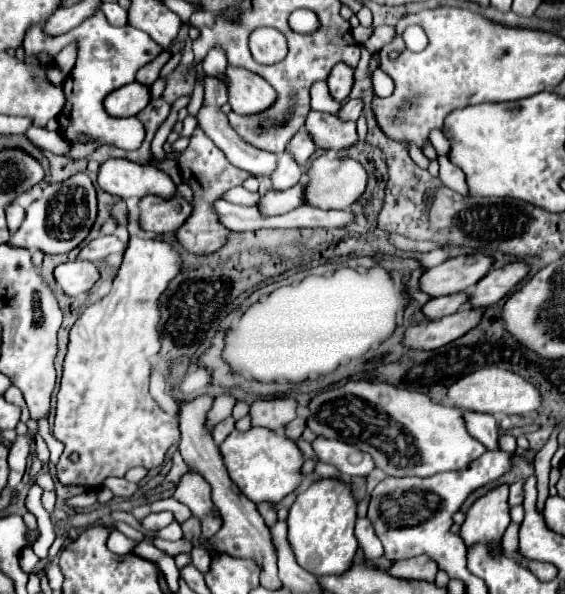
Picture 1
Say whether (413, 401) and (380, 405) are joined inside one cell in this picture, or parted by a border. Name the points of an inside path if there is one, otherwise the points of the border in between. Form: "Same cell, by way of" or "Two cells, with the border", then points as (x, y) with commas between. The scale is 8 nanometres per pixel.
Same cell, by way of (397, 407)

